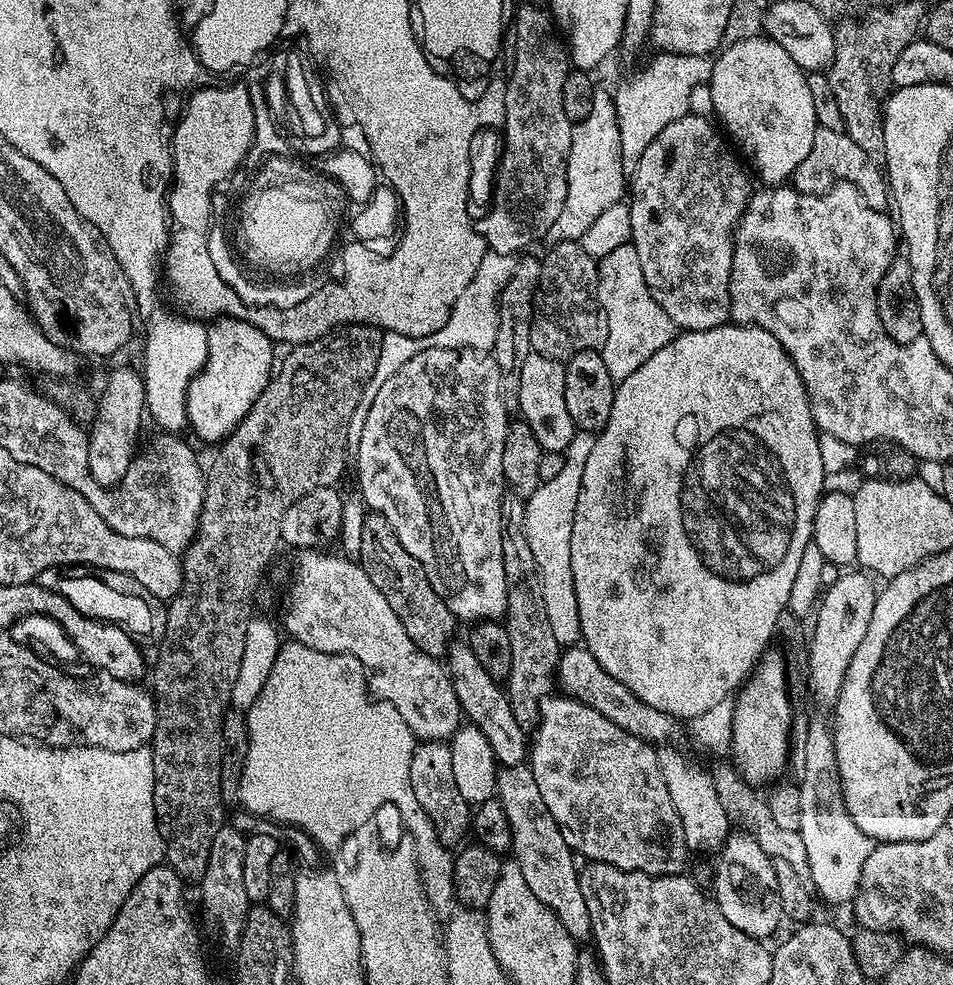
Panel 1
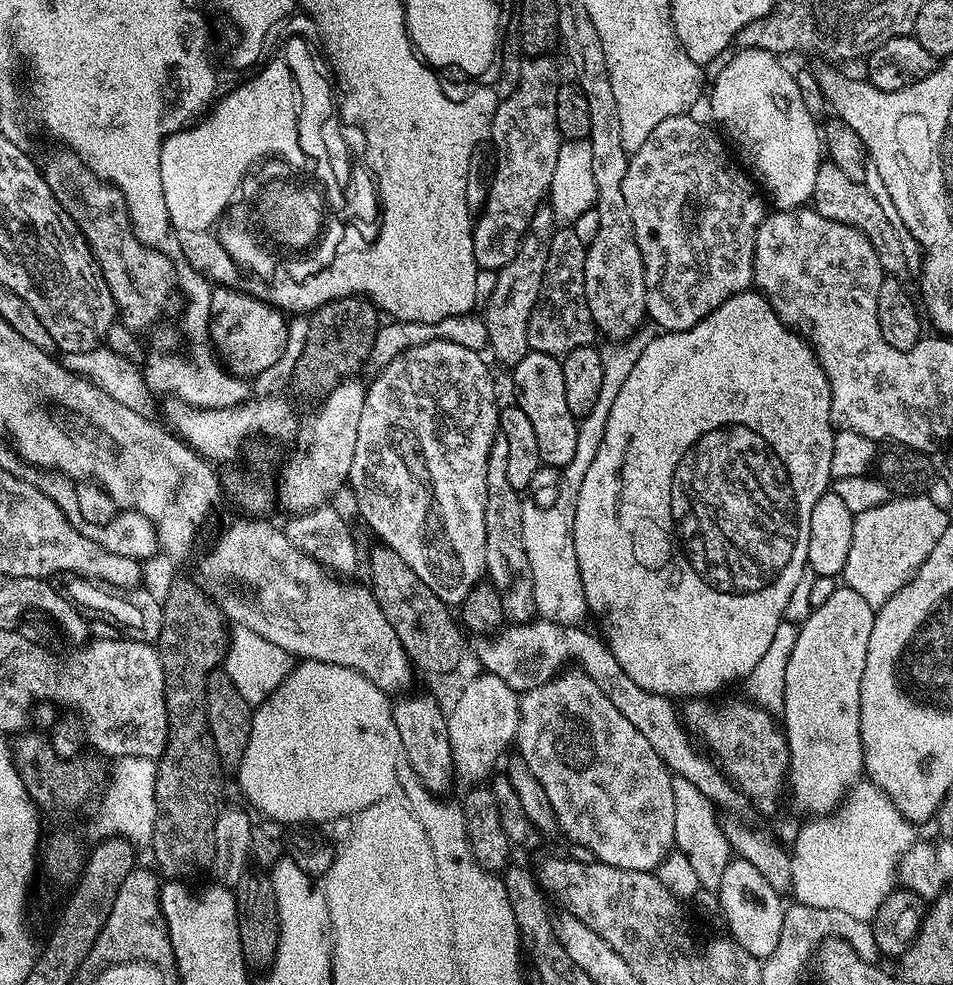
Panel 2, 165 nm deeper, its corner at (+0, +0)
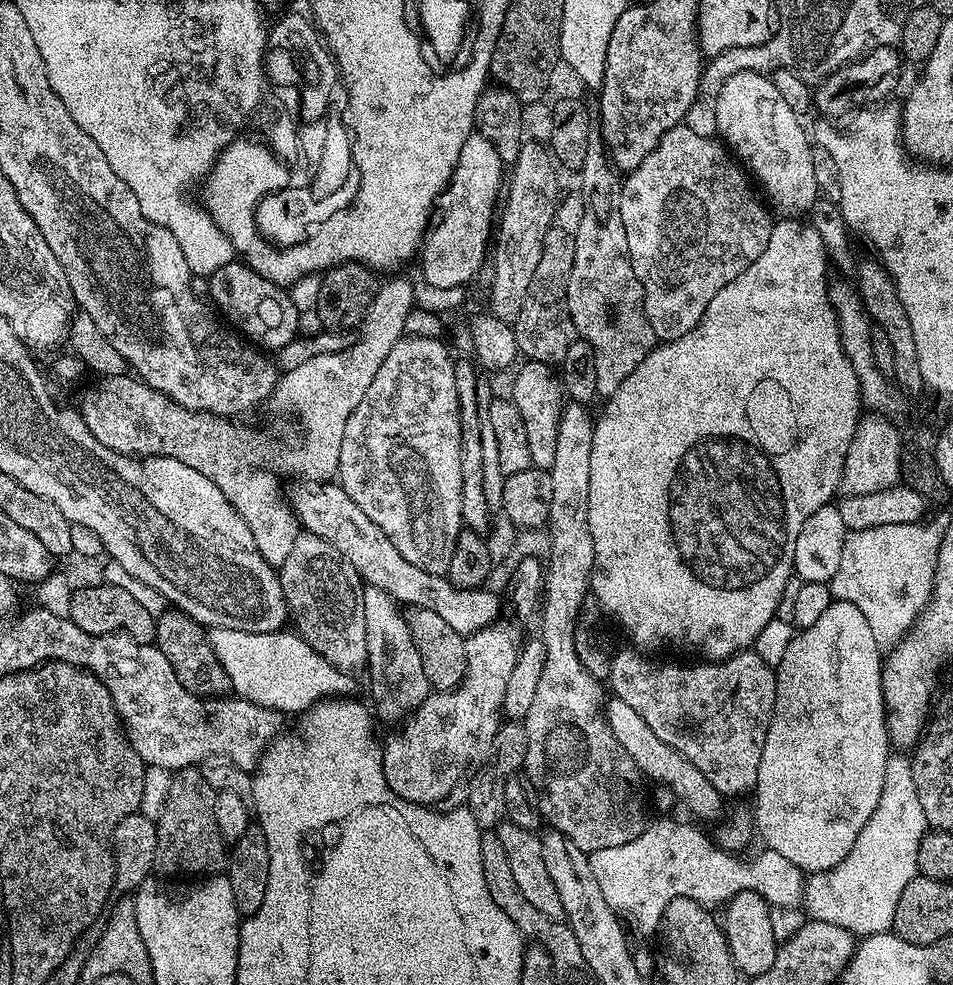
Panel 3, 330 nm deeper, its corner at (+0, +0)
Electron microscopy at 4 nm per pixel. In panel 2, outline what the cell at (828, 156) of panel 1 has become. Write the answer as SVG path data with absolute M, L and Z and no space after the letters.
M831 162L821 163L818 179L814 181L814 194L810 204L822 218L830 218L834 222L850 224L868 239L870 246L874 246L874 254L878 254L878 262L882 270L892 278L909 275L908 259L902 250L902 236L897 225L882 214L882 206L878 206L875 196L867 187L863 188L860 180L850 178L850 174L842 174L838 166Z

